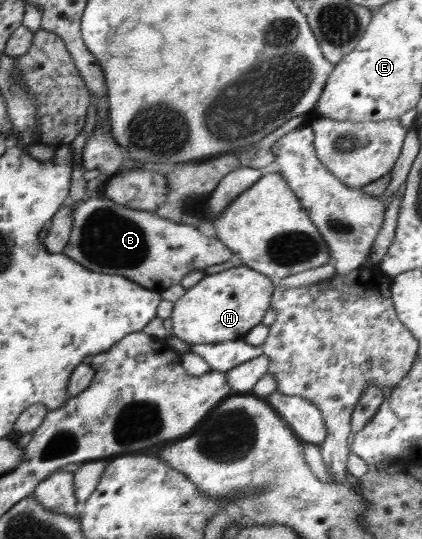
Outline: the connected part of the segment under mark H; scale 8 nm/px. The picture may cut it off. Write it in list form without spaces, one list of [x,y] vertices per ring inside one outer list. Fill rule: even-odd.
[[[244,265],[204,276],[173,303],[172,331],[188,344],[244,340],[270,308],[275,284],[274,279]]]

